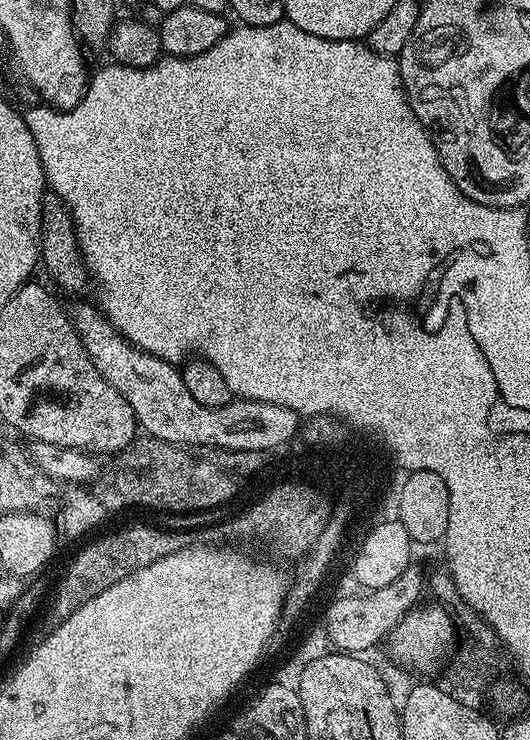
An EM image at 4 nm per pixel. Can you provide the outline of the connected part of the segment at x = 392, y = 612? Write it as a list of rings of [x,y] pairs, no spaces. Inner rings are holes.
[[[419,563],[409,564],[390,586],[379,590],[364,590],[361,596],[344,596],[333,599],[327,610],[327,618],[330,622],[329,638],[333,645],[342,644],[349,647],[352,654],[364,654],[367,648],[375,646],[379,640],[387,641],[395,631],[400,620],[421,603],[420,594],[424,590],[424,572],[418,566]]]

